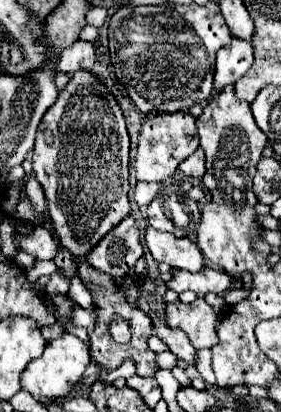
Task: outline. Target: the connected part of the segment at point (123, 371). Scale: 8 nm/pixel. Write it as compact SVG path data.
M127 359L124 363L114 371L111 371L105 378L101 378L100 381L104 384L113 384L117 378L131 377L136 373L136 366L131 359Z

